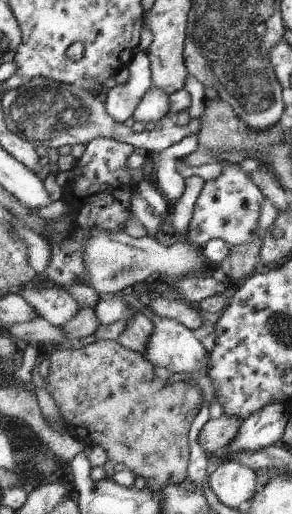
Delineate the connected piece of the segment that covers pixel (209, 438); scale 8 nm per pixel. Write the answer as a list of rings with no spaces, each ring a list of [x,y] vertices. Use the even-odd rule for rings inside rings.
[[[224,414],[218,419],[210,419],[199,431],[198,443],[204,453],[217,453],[226,448],[236,437],[240,425],[239,421]]]

